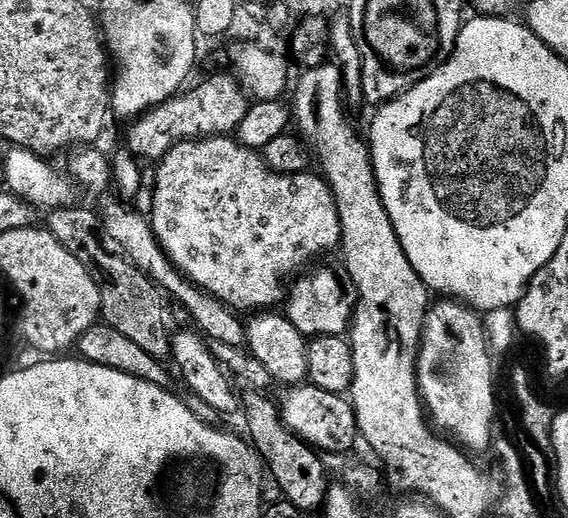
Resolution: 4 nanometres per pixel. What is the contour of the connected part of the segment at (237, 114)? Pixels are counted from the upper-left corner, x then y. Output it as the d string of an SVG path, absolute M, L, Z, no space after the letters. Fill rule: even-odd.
M209 74L205 83L192 93L177 93L165 103L150 108L131 124L128 131L128 147L137 160L159 161L170 153L170 149L189 139L228 137L239 128L242 117L246 117L250 106L249 96L235 74Z

